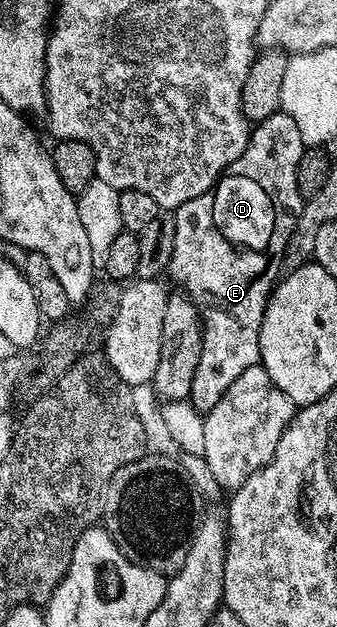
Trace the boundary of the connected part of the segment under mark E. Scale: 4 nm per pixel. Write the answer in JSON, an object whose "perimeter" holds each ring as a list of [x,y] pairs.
{"perimeter":[[[280,112],[257,123],[251,131],[245,152],[233,160],[235,168],[247,172],[247,180],[251,178],[251,182],[263,190],[271,208],[271,232],[267,242],[259,248],[237,242],[221,230],[215,220],[217,192],[213,188],[173,211],[175,235],[167,274],[199,309],[199,319],[203,322],[201,360],[197,360],[189,399],[194,410],[212,410],[229,384],[233,384],[245,368],[260,365],[261,320],[273,283],[281,270],[283,253],[287,251],[287,243],[291,241],[305,201],[297,188],[297,164],[304,149],[301,132],[293,116]]]}

